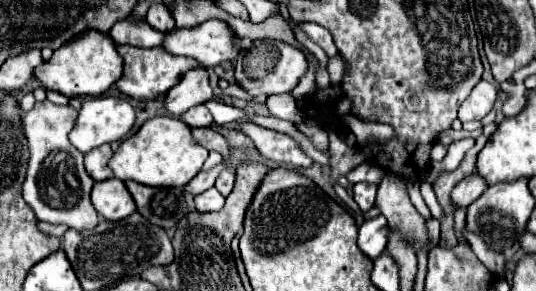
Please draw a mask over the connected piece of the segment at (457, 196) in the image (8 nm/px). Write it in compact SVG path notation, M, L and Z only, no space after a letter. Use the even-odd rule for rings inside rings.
M472 173L472 175L468 175L466 179L462 179L462 181L452 189L450 197L452 197L454 207L468 207L468 205L474 203L486 189L488 189L486 181L484 181L480 175Z

